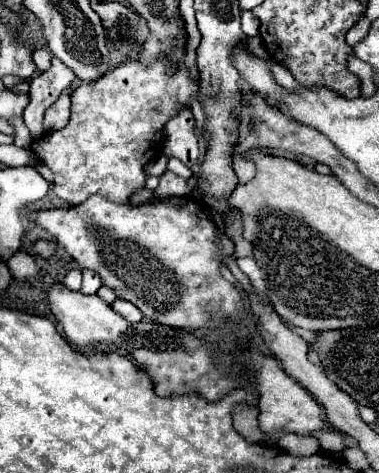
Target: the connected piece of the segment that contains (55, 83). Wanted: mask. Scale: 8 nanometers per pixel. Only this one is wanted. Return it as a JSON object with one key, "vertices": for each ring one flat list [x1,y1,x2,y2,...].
{"vertices":[[53,57,53,65,49,71,41,73,39,77,33,77,29,81,29,105,23,111,23,119,27,129,31,131,33,139,41,137,45,133,43,129,43,115,45,111,59,99,59,95,73,83,75,75,69,71,59,59]]}

